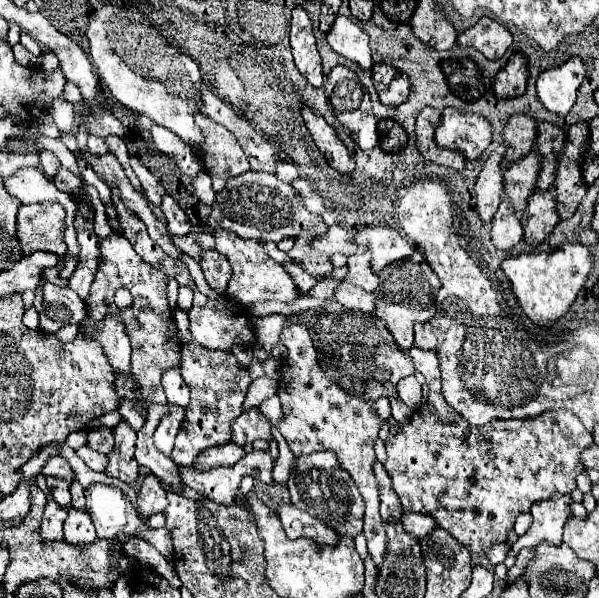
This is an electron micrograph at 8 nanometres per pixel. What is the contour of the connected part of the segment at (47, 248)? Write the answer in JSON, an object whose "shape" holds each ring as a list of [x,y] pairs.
{"shape":[[[56,202],[20,206],[16,238],[20,242],[22,256],[30,256],[38,250],[64,256],[66,244],[62,232],[64,232],[64,206]]]}

